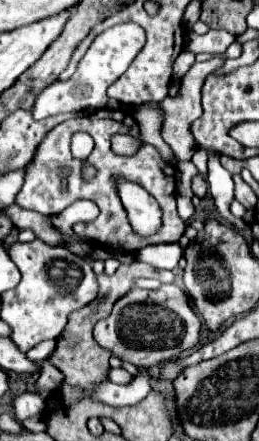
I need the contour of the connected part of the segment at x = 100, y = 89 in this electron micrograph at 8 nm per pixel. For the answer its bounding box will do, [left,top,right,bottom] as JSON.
[33,24,145,120]

